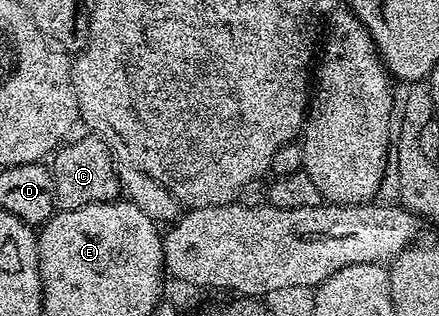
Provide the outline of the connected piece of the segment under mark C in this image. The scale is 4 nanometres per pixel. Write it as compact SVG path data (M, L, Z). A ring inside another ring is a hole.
M94 134L86 135L80 140L72 139L64 143L50 161L49 167L55 187L55 206L60 212L77 210L91 203L105 203L120 199L121 185L119 172L117 167L115 168L116 157L102 138Z

